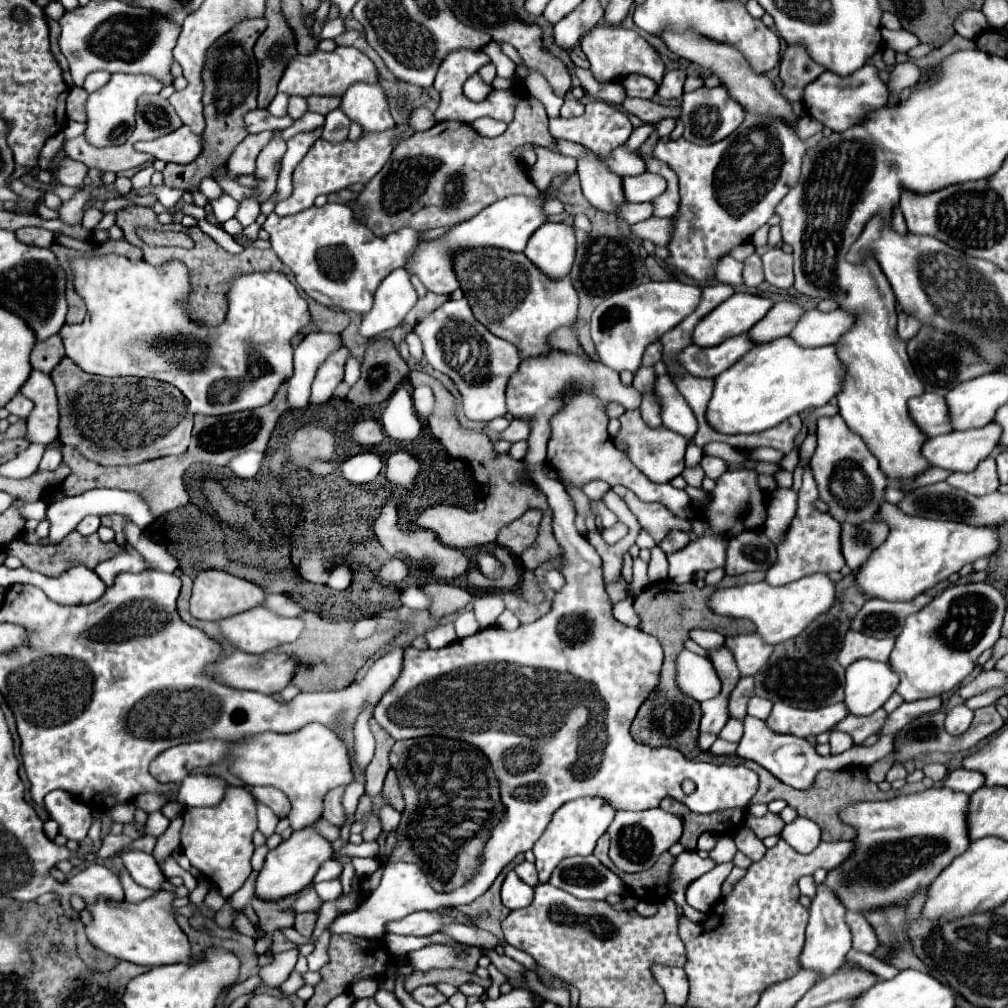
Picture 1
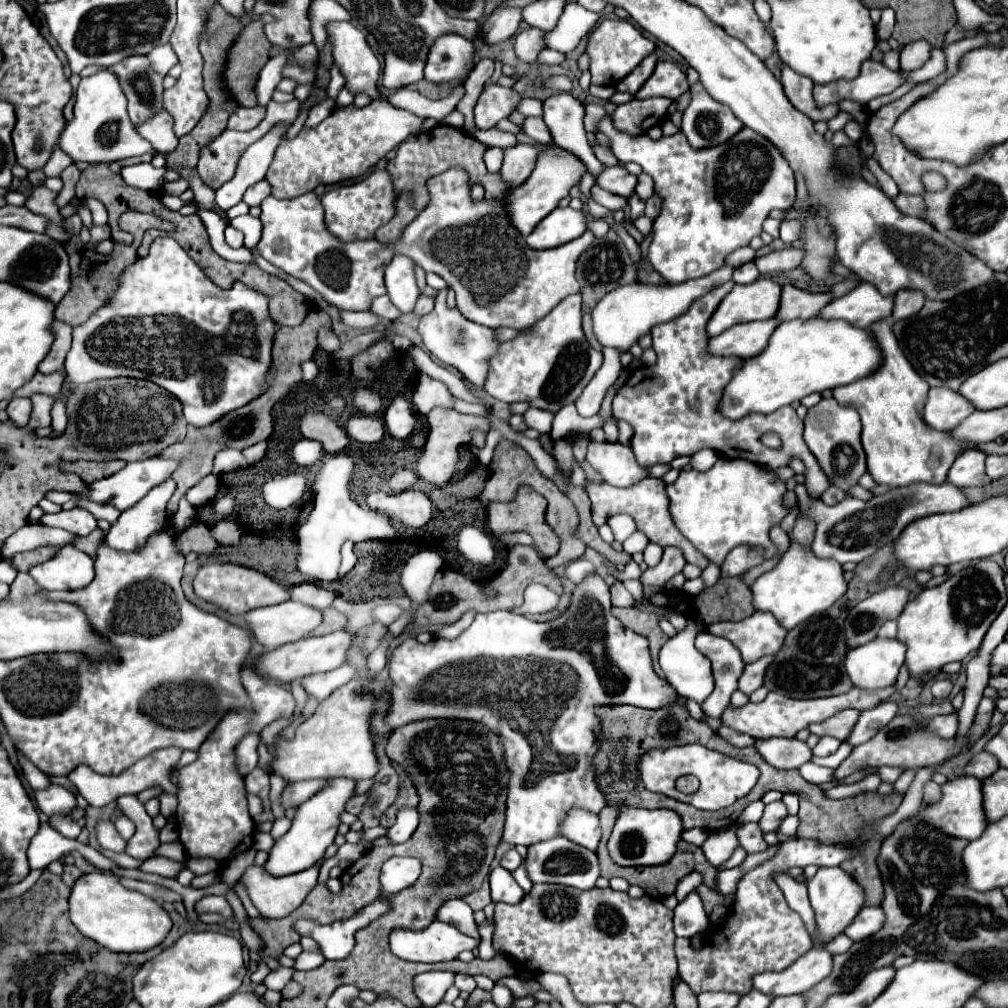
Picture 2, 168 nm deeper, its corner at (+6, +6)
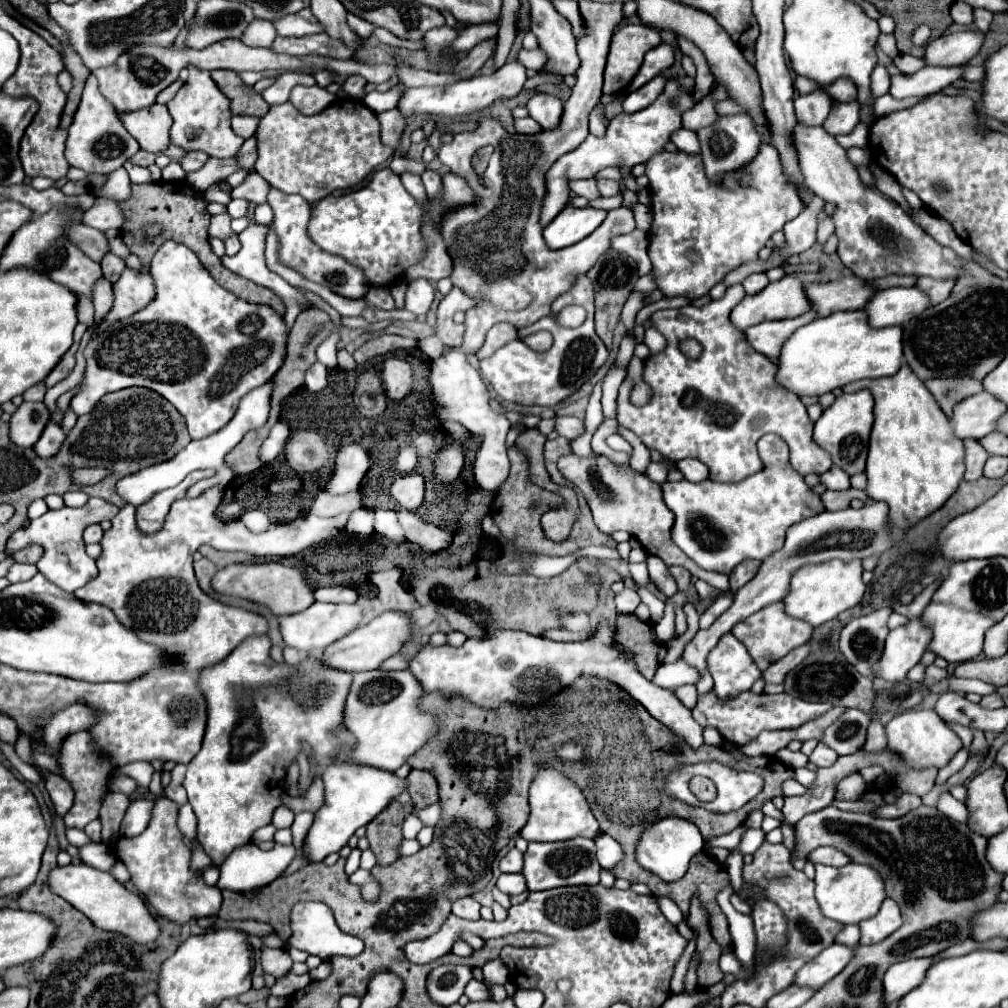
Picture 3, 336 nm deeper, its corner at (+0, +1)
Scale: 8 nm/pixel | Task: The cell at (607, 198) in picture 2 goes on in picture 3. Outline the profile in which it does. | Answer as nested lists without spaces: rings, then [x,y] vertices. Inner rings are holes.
[[[574,180],[568,184],[570,186],[570,192],[572,194],[578,194],[578,196],[586,196],[588,200],[594,200],[598,198],[598,190],[596,190],[596,180]]]

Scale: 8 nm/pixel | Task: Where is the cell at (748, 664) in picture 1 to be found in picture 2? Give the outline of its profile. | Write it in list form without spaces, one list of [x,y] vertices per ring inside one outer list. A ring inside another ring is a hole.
[[[754,613],[738,623],[708,625],[712,635],[732,641],[746,663],[754,663],[764,655],[776,655],[784,643],[786,629],[772,617],[772,613]]]

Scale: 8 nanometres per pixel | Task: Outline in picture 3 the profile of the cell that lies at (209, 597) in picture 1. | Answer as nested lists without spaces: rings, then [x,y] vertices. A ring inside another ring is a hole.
[[[262,562],[262,564],[232,564],[220,568],[212,580],[216,592],[226,596],[240,596],[268,606],[276,616],[296,614],[314,604],[314,590],[308,586],[306,576],[292,566],[282,566],[278,562]]]

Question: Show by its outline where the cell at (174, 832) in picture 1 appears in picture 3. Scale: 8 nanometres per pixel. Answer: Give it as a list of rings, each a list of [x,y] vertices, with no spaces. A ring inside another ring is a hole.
[[[84,862],[68,864],[68,866],[56,866],[50,872],[48,882],[50,882],[50,888],[54,890],[54,894],[58,894],[66,902],[70,902],[74,908],[78,908],[82,914],[86,914],[94,922],[94,926],[98,926],[100,930],[120,932],[120,934],[128,936],[132,942],[138,942],[144,946],[152,944],[160,934],[158,922],[148,912],[144,900],[138,894],[128,892],[120,882],[114,880],[114,876],[110,872],[96,870]]]

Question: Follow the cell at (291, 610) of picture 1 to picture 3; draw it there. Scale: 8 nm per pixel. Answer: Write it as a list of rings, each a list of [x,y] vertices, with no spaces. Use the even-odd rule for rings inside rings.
[[[334,586],[334,588],[318,588],[314,592],[316,600],[322,602],[356,602],[358,600],[358,592],[354,588],[346,588],[346,586]]]

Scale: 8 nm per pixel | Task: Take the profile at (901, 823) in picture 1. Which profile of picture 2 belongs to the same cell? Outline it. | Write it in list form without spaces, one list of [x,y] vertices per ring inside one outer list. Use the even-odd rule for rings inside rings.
[[[956,777],[946,781],[942,785],[942,797],[934,803],[924,803],[918,815],[926,821],[926,825],[940,829],[940,833],[948,833],[948,837],[962,837],[966,841],[978,839],[988,825],[982,807],[982,781],[974,777]]]

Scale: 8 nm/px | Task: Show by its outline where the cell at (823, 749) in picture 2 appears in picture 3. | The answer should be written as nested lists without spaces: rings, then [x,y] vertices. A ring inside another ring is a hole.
[[[818,744],[818,746],[814,748],[814,752],[810,754],[810,762],[816,764],[816,766],[820,766],[820,768],[832,766],[836,758],[838,758],[838,754],[836,754],[834,750],[830,750],[828,746],[822,746],[822,744]]]

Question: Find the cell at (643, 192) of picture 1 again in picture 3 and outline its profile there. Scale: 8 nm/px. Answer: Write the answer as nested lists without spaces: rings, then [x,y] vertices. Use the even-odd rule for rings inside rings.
[[[598,180],[600,196],[616,196],[620,194],[620,182],[616,180]]]

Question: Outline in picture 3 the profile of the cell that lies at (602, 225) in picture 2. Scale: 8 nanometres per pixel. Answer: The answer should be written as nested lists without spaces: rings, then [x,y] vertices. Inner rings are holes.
[[[636,228],[630,234],[616,236],[612,240],[612,248],[618,250],[618,252],[624,252],[626,256],[630,256],[636,262],[638,276],[644,276],[644,274],[648,274],[652,270],[650,258],[646,254],[646,250],[648,250],[648,234],[644,230],[638,230]]]

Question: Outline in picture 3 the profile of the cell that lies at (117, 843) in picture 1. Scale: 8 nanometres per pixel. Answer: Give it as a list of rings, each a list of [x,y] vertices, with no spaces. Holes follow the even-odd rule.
[[[142,798],[142,800],[134,800],[122,820],[120,826],[120,834],[122,836],[138,836],[146,830],[146,824],[150,822],[150,810],[154,806],[154,800]]]

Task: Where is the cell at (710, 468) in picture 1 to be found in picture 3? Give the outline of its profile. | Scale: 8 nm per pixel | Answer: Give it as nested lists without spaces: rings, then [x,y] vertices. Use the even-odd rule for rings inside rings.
[[[686,458],[686,460],[678,460],[676,468],[682,472],[682,476],[690,482],[702,482],[708,478],[708,468],[694,458]]]

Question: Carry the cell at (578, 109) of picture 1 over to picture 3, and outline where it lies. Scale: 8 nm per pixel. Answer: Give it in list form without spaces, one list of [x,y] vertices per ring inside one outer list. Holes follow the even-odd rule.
[[[536,92],[528,104],[528,114],[534,118],[542,128],[556,128],[562,116],[562,102],[546,92]]]

